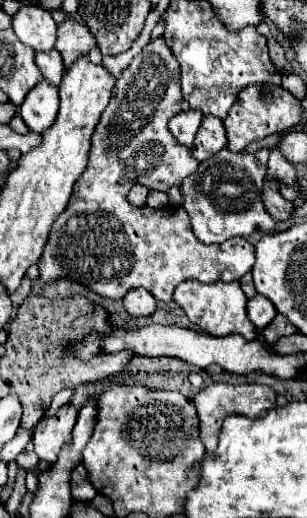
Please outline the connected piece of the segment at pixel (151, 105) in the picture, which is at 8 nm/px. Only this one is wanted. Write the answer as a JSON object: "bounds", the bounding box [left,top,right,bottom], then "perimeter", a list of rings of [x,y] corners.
{"bounds":[38,37,254,303],"perimeter":[[[158,37],[150,41],[144,51],[132,59],[132,63],[116,79],[112,99],[102,113],[90,147],[88,167],[82,179],[76,183],[68,207],[52,223],[48,243],[42,257],[38,259],[40,281],[50,285],[58,279],[76,281],[90,291],[98,293],[104,299],[122,299],[130,289],[144,287],[156,299],[168,303],[172,293],[184,279],[200,279],[202,283],[212,281],[236,281],[254,267],[254,245],[244,237],[234,237],[222,245],[204,245],[194,239],[190,217],[182,207],[164,207],[164,209],[140,209],[126,201],[126,195],[132,185],[140,183],[154,191],[168,191],[198,169],[198,161],[190,155],[190,147],[176,143],[174,135],[168,131],[168,121],[178,115],[182,103],[180,93],[180,67],[164,39]]]}

